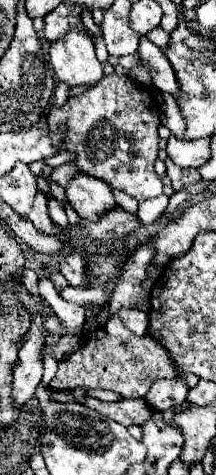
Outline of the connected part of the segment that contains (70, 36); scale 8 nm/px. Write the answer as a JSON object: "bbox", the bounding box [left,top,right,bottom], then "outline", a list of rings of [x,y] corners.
{"bbox":[49,31,103,87],"outline":[[[69,31],[49,51],[53,71],[69,87],[95,85],[103,77],[103,65],[97,61],[93,41],[87,33]]]}

